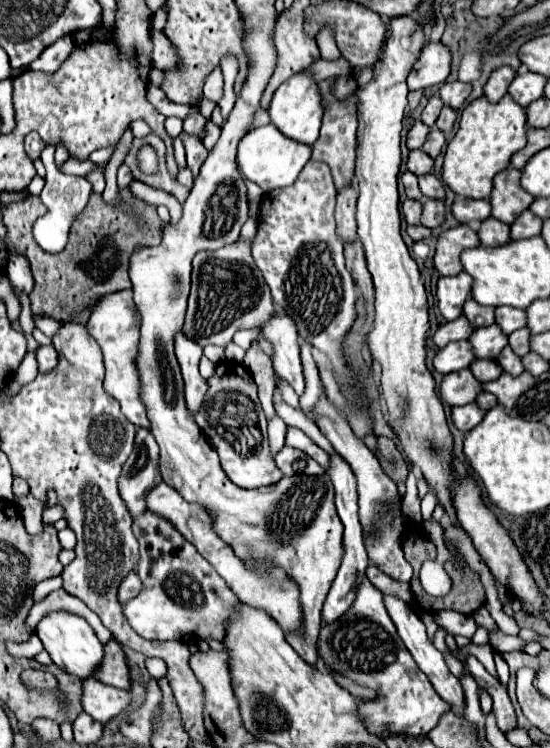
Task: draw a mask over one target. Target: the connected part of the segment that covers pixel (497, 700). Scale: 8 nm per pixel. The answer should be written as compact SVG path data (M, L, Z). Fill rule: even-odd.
M468 656L466 668L468 668L470 676L480 684L480 688L486 690L492 696L492 700L494 700L492 714L496 716L498 728L504 728L506 732L514 730L516 728L516 714L514 714L514 706L512 706L512 702L508 698L506 686L502 686L494 676L490 676L486 672L486 668L474 656Z

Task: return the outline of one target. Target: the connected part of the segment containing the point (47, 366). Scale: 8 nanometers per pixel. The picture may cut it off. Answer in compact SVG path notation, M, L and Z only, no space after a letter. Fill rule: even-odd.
M40 346L36 350L36 358L38 358L38 368L40 372L48 372L58 364L58 354L52 346Z

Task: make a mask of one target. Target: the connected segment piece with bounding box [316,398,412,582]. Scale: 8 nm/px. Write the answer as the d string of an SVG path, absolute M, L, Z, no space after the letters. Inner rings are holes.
M322 398L318 402L316 412L318 412L318 418L316 418L318 428L332 442L332 446L336 448L336 452L348 462L348 466L352 468L352 472L354 472L354 476L358 480L360 522L364 526L364 540L366 540L366 550L368 550L370 562L376 564L390 578L394 578L398 582L410 582L412 578L412 566L406 562L406 558L402 554L402 542L400 542L402 532L404 532L404 518L392 508L394 504L390 504L390 502L398 502L400 500L396 484L382 472L382 468L378 464L378 458L374 456L374 452L362 440L358 440L356 434L352 434L350 424L328 402L328 398Z

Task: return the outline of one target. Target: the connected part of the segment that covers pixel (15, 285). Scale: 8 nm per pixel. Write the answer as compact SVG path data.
M12 254L10 262L6 266L6 276L10 280L10 286L16 296L30 296L32 292L32 274L28 268L26 258L20 254Z

